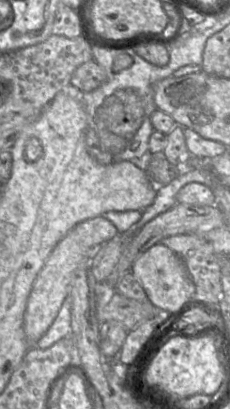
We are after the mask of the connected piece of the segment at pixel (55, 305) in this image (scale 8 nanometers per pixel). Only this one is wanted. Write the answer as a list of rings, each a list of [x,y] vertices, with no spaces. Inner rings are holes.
[[[97,216],[77,223],[54,247],[32,285],[24,313],[24,331],[29,348],[36,345],[58,315],[77,267],[89,266],[95,250],[117,234],[118,230],[111,221]]]

